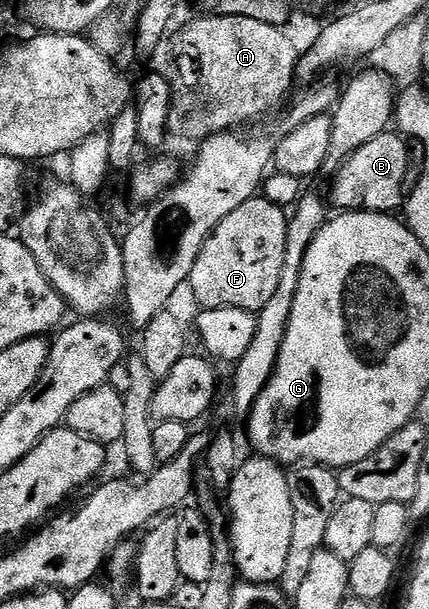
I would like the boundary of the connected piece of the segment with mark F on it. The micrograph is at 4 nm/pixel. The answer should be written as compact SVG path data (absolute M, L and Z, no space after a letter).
M257 196L246 200L246 204L234 208L234 212L230 212L230 216L226 216L226 220L214 228L190 272L187 285L197 285L197 292L208 297L207 308L242 308L258 312L270 301L270 296L274 296L278 280L282 280L282 264L286 264L288 220L285 207L274 204L269 198Z

